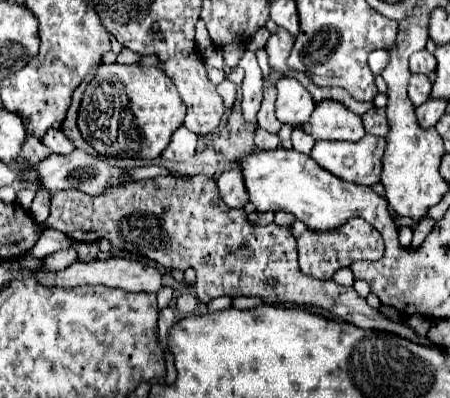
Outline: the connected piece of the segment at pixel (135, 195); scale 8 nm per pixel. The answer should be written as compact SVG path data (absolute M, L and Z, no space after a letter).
M195 175L191 181L181 181L177 177L155 177L145 181L133 181L125 187L113 187L103 195L91 197L77 189L59 191L51 199L51 213L45 223L45 227L53 227L57 231L63 231L69 239L75 241L97 241L101 237L109 239L115 249L123 249L135 255L143 255L147 259L157 261L159 265L171 269L185 271L187 267L193 267L197 271L197 299L201 303L209 303L217 297L261 297L265 303L271 305L307 305L307 307L319 307L335 317L361 327L361 329L381 329L389 333L403 335L407 339L413 339L415 343L431 343L429 339L419 339L405 323L389 321L385 315L381 315L377 309L371 309L365 299L361 299L353 287L337 285L333 279L329 281L317 281L313 277L307 277L301 273L297 263L297 249L295 239L291 235L289 227L279 227L275 223L265 227L255 227L247 221L247 213L243 209L229 209L223 199L219 197L217 183L205 175Z

